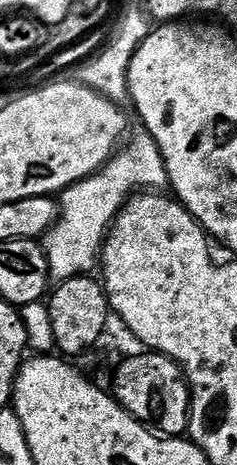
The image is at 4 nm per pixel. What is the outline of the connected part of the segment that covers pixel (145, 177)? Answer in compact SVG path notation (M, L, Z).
M142 137L130 147L122 146L96 175L60 192L57 223L43 236L50 280L64 281L73 279L76 275L96 272L105 237L125 202L138 193L157 193L168 187L169 174L163 153L159 153L154 139Z

